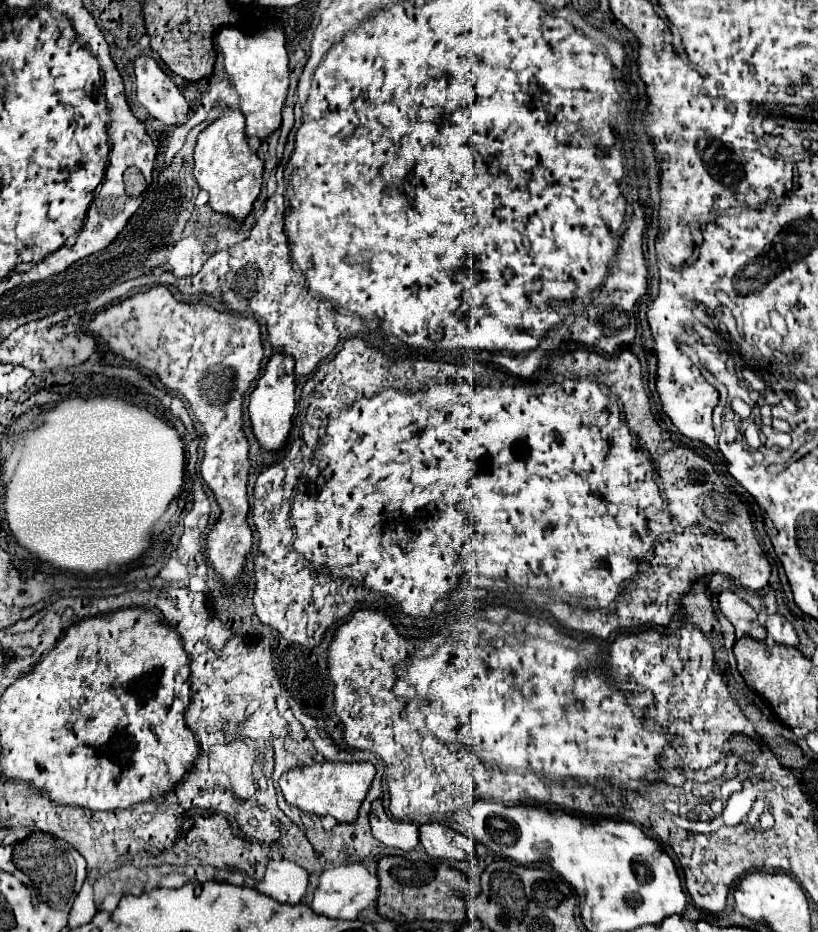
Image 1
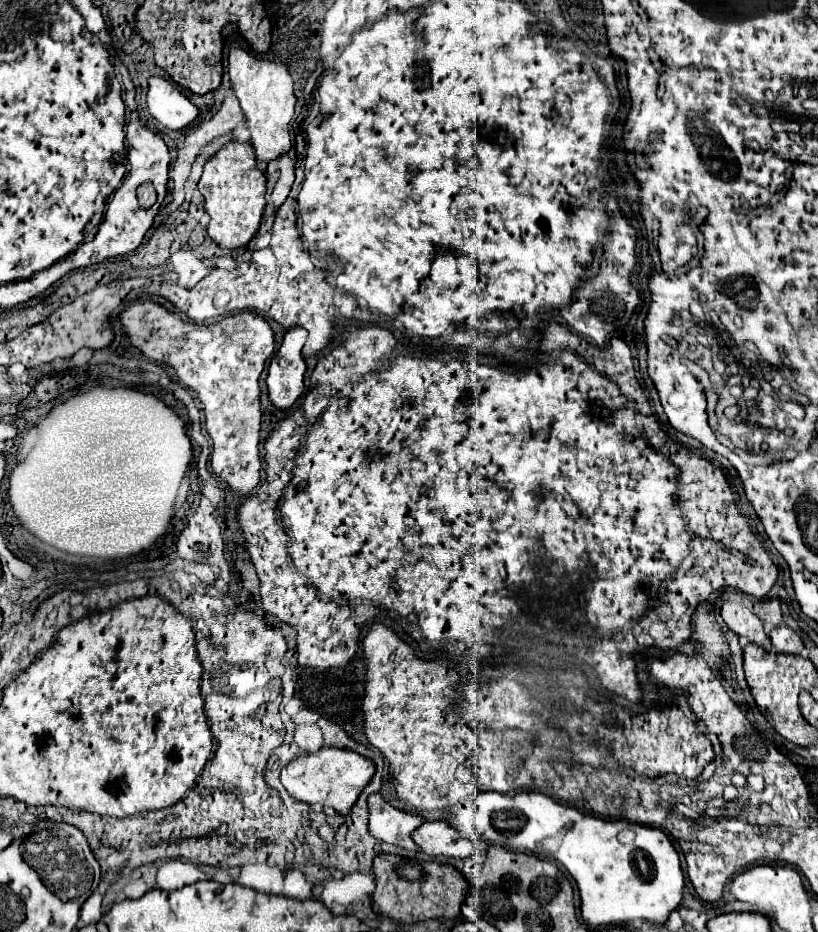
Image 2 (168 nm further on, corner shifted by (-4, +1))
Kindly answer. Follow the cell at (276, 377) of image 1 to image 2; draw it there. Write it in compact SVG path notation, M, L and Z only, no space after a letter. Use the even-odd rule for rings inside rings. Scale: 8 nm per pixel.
M298 325L290 327L284 335L284 343L270 361L270 373L268 373L268 395L270 401L286 409L290 407L300 393L304 391L304 373L306 363L302 357L302 347L306 341L306 331Z

